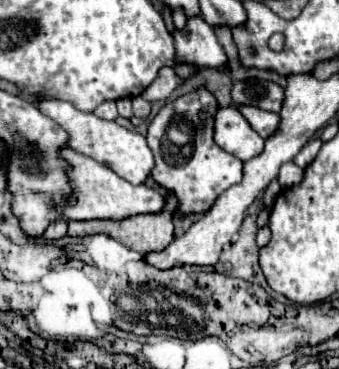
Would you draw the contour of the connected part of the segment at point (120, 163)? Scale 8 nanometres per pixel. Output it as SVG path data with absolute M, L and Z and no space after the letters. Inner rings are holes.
M58 99L40 101L38 109L70 133L70 147L74 151L84 153L84 155L108 165L114 173L118 173L122 179L130 181L132 185L144 183L148 179L150 171L154 169L154 155L152 155L144 135L140 135L136 131L128 131L126 127L120 127L116 121L98 119L94 113L80 111L68 101L58 101Z

